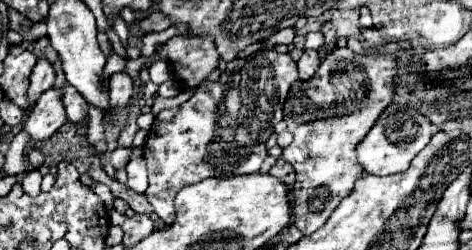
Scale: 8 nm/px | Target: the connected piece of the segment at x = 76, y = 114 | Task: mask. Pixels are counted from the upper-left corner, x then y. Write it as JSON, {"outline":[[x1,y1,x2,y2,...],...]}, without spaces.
{"outline":[[66,84,62,90,64,90,64,106,66,106,68,120,74,124,82,124,88,118,88,104,70,84]]}

